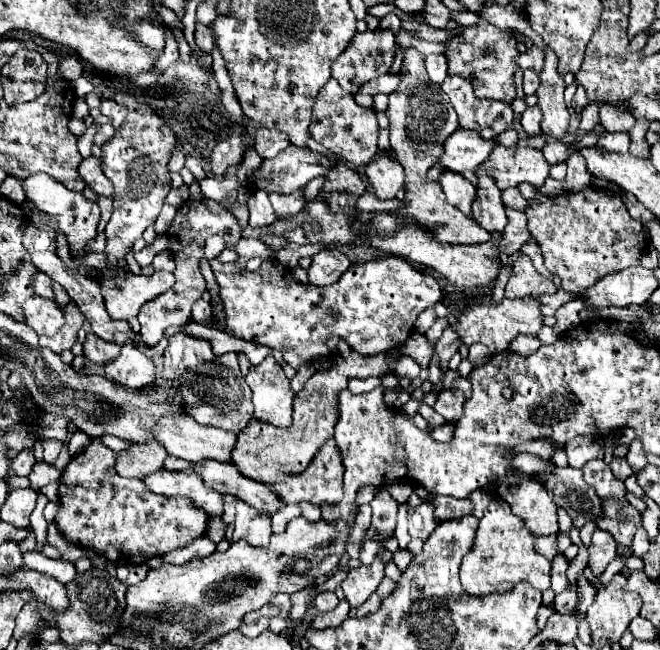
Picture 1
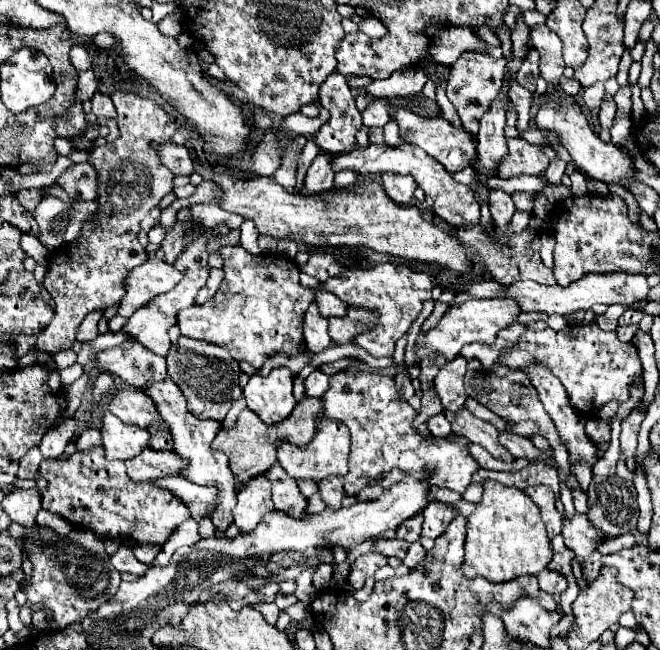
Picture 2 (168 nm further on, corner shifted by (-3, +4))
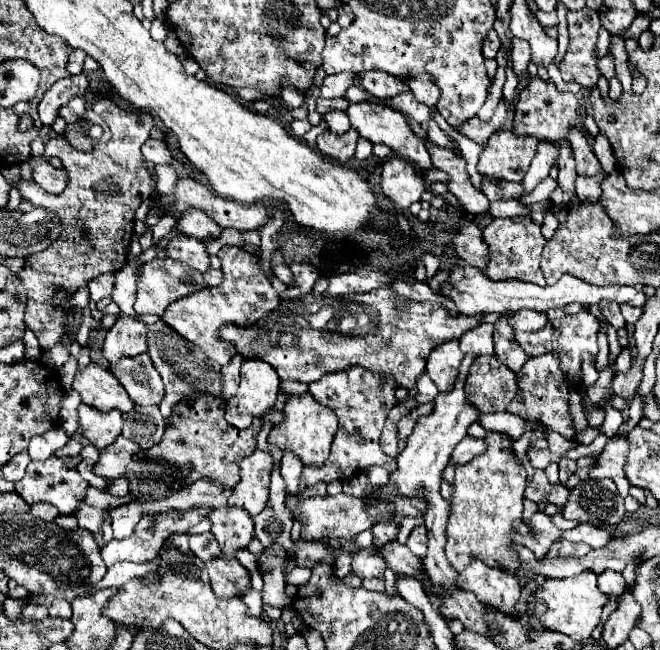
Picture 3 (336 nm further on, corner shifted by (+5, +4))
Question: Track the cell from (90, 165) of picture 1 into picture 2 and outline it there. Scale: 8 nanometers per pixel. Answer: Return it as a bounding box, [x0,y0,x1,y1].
[59,162,99,200]

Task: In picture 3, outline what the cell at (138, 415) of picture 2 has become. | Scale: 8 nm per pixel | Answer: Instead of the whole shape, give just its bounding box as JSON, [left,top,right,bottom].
[71,362,133,412]

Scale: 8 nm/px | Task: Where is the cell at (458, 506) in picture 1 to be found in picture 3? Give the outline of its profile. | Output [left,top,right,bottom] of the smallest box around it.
[407,526,427,558]

